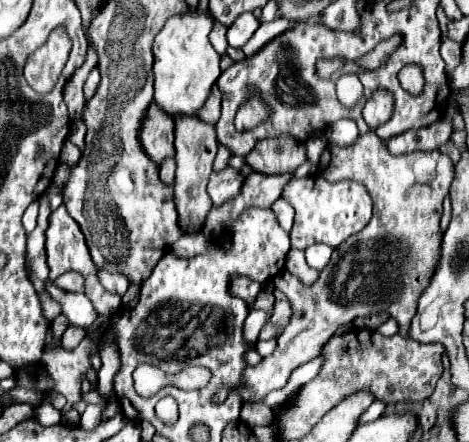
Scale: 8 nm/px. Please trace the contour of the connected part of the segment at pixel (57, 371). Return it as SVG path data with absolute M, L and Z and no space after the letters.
M48 327L44 349L42 349L42 365L48 377L54 381L54 391L64 395L68 403L78 403L82 399L82 379L86 377L90 365L90 353L100 347L100 341L92 341L84 337L78 347L64 349L60 341L52 339L52 329Z

